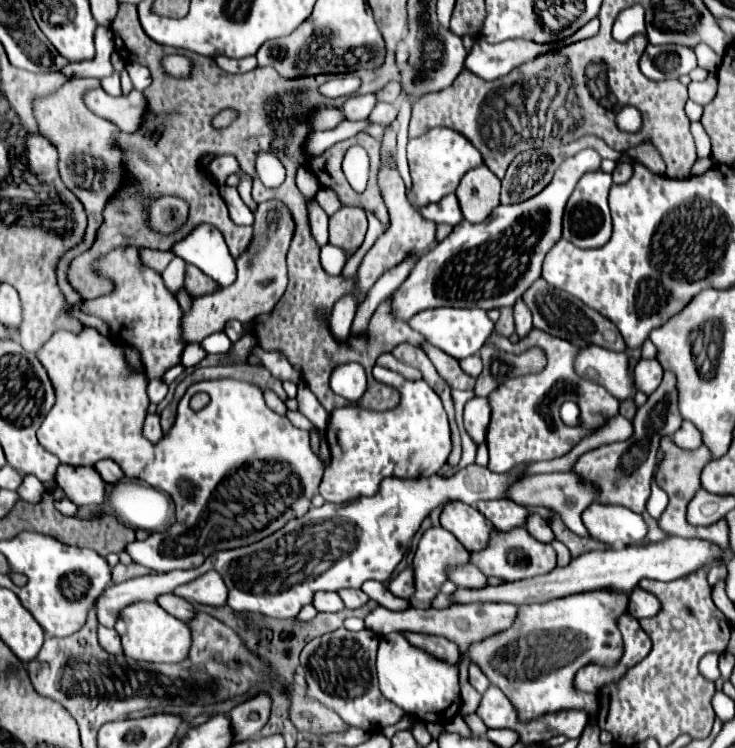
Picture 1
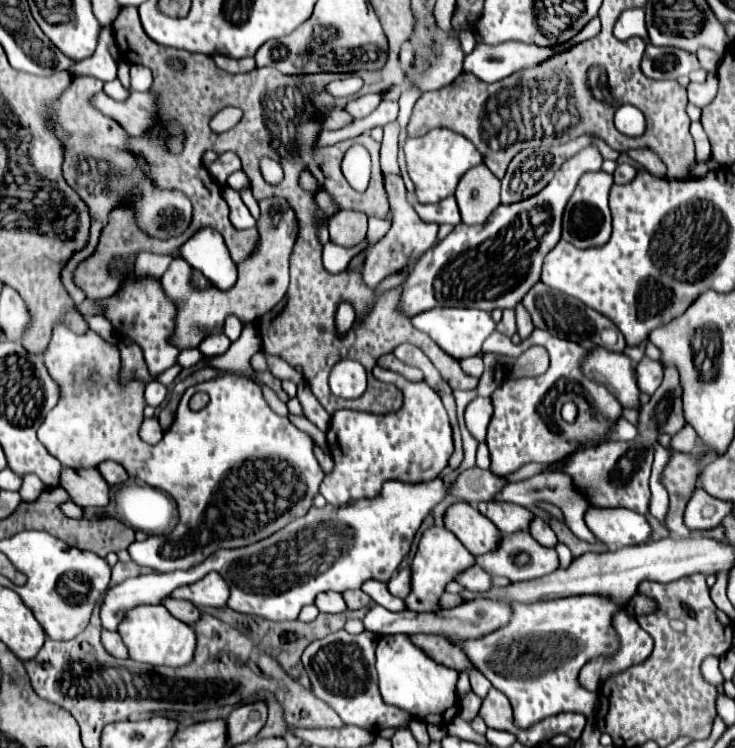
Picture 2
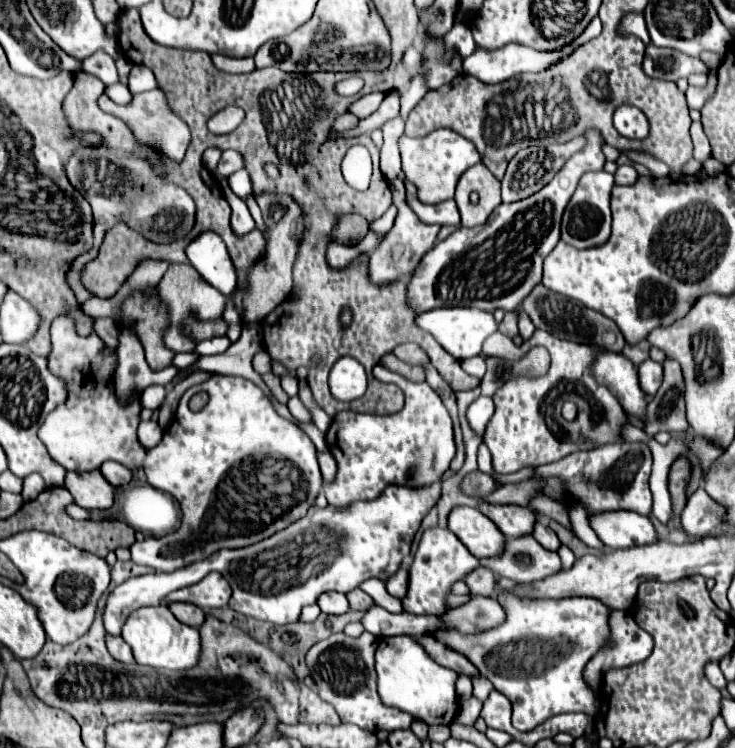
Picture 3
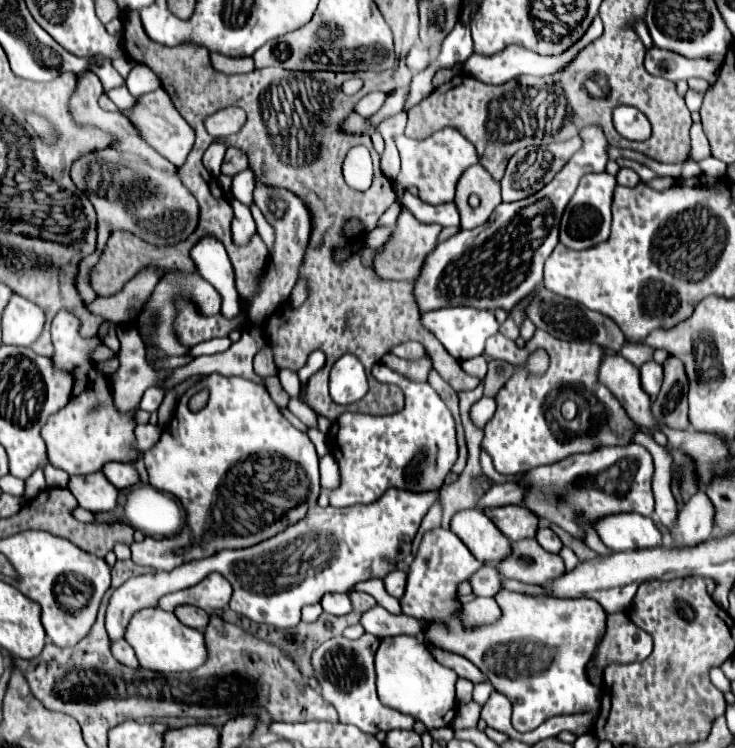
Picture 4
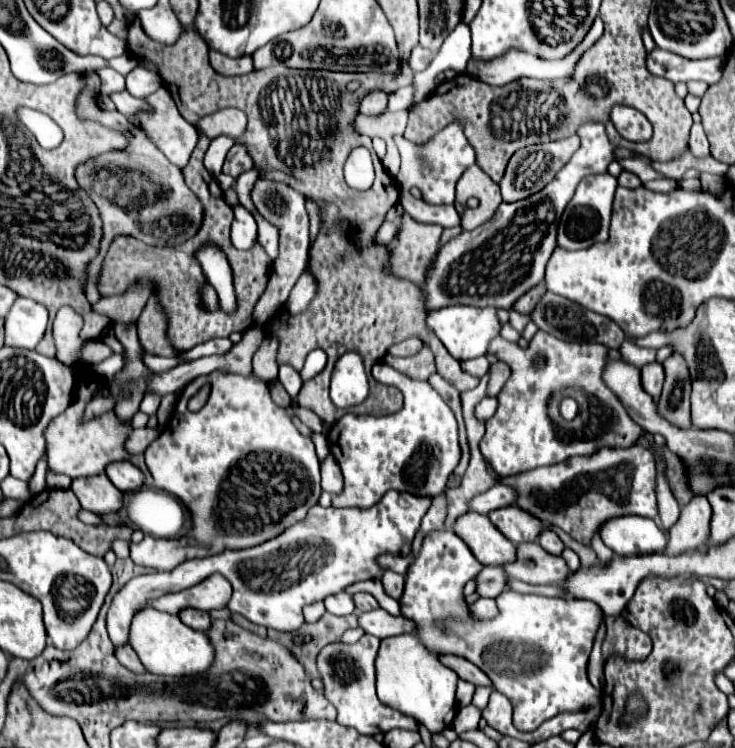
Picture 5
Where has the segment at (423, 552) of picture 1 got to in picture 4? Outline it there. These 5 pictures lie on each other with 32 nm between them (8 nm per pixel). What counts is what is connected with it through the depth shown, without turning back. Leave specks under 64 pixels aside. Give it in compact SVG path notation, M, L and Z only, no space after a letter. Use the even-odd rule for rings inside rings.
M444 528L428 530L408 570L406 594L400 598L402 612L414 618L432 618L434 624L424 630L428 642L482 666L495 690L512 702L512 725L518 732L530 732L558 714L596 712L600 708L598 690L588 684L586 666L606 634L604 608L588 598L526 596L502 590L502 618L490 626L464 630L454 616L460 608L454 600L456 586L482 566L456 534ZM496 660L504 660L504 674L502 664L486 664Z

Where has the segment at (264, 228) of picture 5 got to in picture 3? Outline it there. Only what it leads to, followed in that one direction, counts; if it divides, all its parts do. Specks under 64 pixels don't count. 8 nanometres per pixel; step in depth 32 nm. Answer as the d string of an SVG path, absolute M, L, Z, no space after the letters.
M246 196L246 206L248 206L248 210L250 210L250 214L252 214L252 218L256 220L256 228L258 230L264 230L264 222L262 222L262 214L260 214L260 208L258 208L258 204L256 204L256 200L254 200L254 196Z

